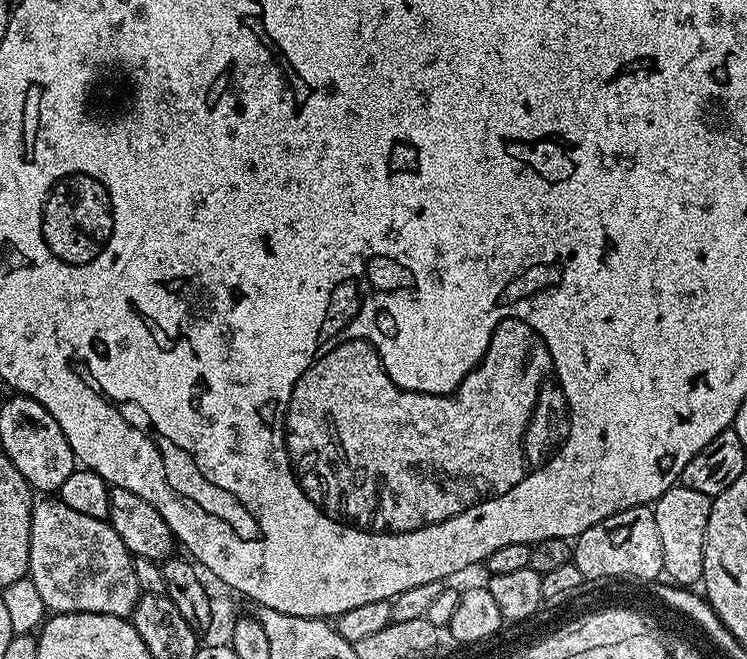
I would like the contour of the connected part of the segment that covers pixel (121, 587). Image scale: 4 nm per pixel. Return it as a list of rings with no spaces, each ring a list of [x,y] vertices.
[[[44,498],[32,507],[30,562],[28,578],[34,582],[47,611],[62,613],[98,613],[112,617],[131,617],[141,598],[135,577],[134,557],[126,550],[107,520],[87,517],[71,510],[58,498]]]

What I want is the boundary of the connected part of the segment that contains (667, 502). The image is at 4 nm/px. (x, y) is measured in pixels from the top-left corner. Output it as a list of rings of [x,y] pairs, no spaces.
[[[683,486],[667,488],[654,502],[652,513],[658,522],[658,539],[662,541],[663,575],[671,583],[696,586],[704,578],[704,543],[706,522],[710,522],[713,497]]]

